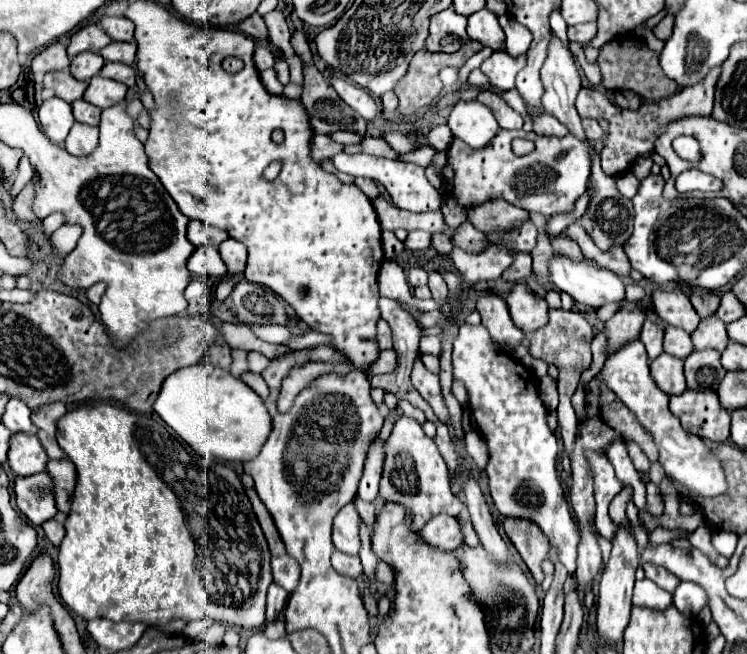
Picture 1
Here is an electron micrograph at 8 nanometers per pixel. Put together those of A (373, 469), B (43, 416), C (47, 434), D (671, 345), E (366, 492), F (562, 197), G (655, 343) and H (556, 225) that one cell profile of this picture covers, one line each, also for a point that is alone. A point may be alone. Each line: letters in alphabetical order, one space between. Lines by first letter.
A E
B C
D
F
G
H

